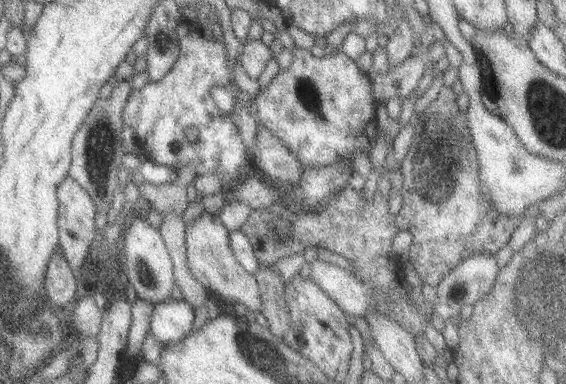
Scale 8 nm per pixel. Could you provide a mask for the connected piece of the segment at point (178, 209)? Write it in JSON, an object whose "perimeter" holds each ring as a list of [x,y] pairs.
{"perimeter":[[[182,167],[176,172],[174,180],[164,184],[140,183],[136,185],[138,196],[161,215],[167,212],[182,213],[188,201],[186,187],[197,179],[192,167]]]}

